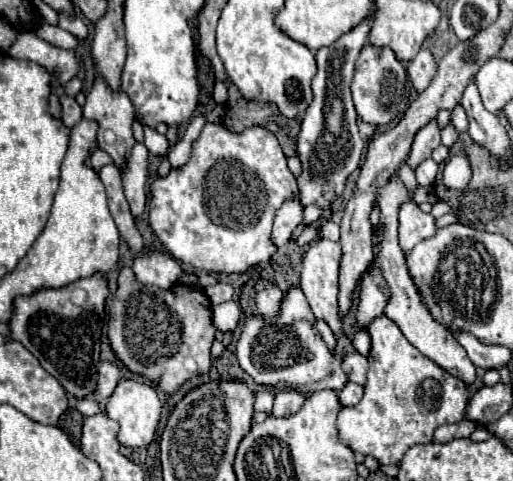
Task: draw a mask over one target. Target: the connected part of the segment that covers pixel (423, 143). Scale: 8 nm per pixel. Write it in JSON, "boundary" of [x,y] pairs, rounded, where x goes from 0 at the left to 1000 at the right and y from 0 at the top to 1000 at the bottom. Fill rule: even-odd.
{"boundary":[[[838,252],[827,268],[819,268],[807,285],[803,310],[791,326],[791,343],[799,343],[799,351],[811,351],[823,335],[830,335],[838,326],[838,318],[858,301],[858,268],[850,260],[850,252]]]}

